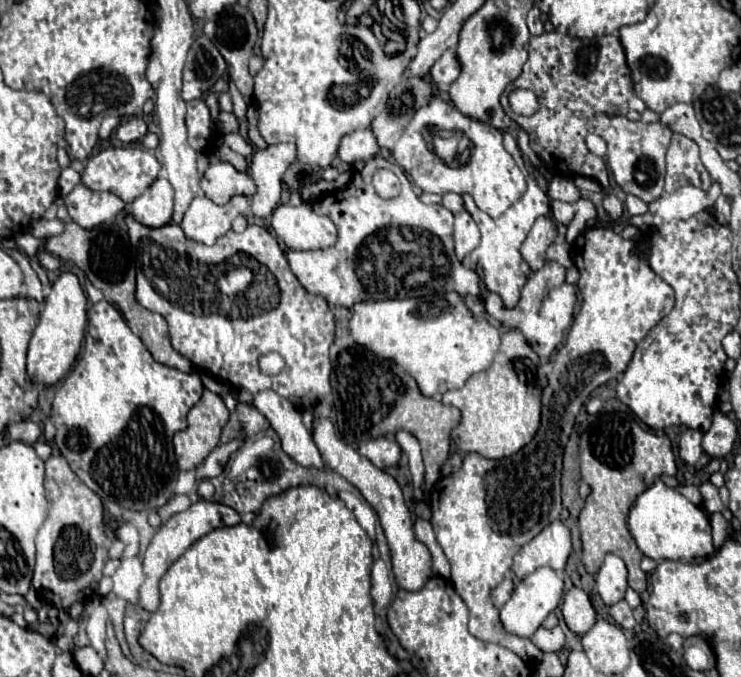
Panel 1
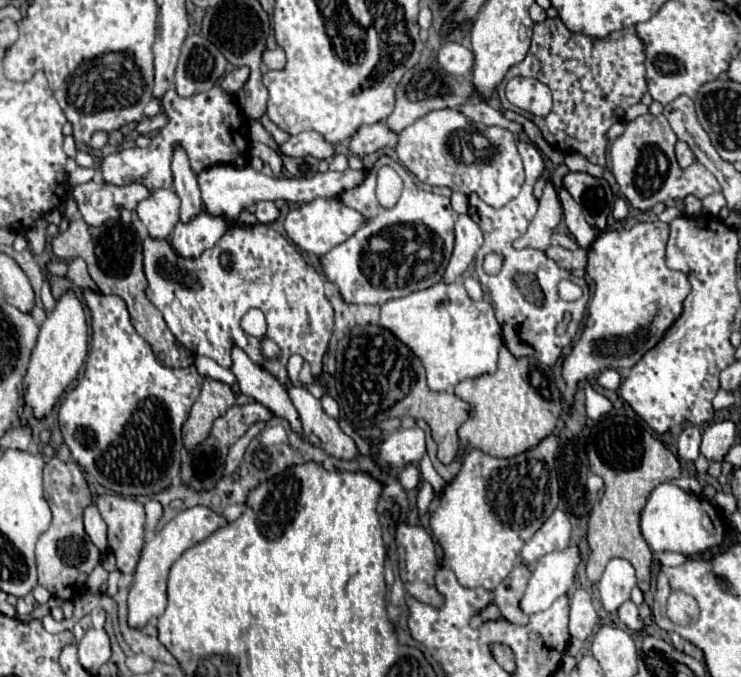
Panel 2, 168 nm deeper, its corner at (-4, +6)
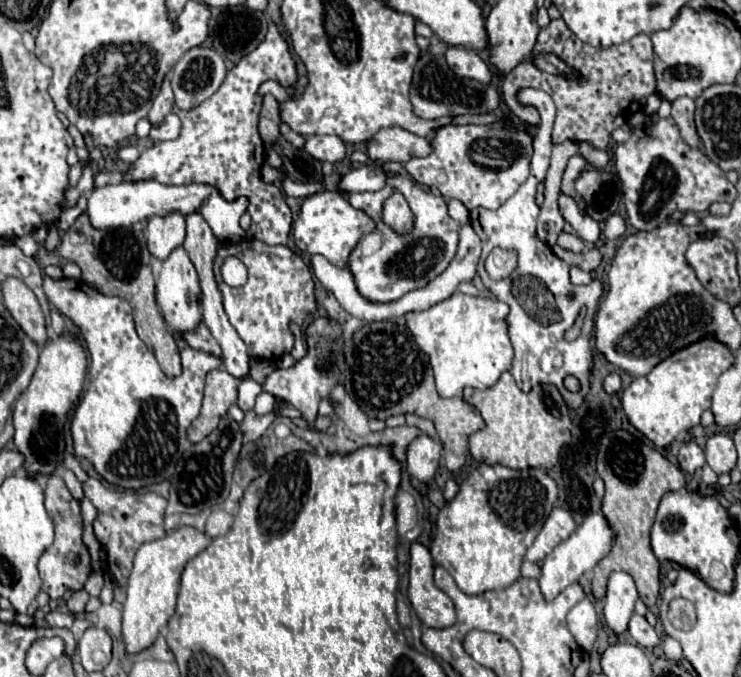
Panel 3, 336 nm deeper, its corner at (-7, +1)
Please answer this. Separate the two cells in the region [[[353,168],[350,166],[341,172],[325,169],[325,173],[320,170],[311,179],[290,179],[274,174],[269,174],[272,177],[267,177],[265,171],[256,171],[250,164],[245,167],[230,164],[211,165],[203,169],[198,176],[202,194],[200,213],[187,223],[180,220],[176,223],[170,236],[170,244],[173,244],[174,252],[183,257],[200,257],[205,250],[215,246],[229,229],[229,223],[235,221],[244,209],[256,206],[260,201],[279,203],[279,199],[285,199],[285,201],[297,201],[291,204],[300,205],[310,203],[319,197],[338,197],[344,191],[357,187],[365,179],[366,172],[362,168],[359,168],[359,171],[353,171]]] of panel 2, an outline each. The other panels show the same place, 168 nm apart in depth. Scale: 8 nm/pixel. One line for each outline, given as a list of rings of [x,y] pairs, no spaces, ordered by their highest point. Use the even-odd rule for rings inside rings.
[[[217,164],[203,169],[198,176],[199,188],[202,194],[202,206],[213,216],[222,216],[230,222],[235,221],[241,211],[250,206],[256,206],[260,201],[273,201],[279,203],[279,199],[285,201],[297,201],[291,204],[300,205],[310,203],[319,197],[338,197],[344,191],[357,187],[365,179],[366,172],[359,168],[353,171],[350,166],[345,171],[337,172],[325,169],[320,170],[311,179],[281,178],[274,174],[267,177],[265,171],[256,171],[250,164],[245,167],[236,167],[230,164]]]
[[[205,206],[200,213],[187,223],[176,223],[170,236],[170,244],[173,244],[174,252],[183,257],[200,257],[205,250],[214,247],[217,241],[223,237],[229,223],[226,217],[213,216]]]

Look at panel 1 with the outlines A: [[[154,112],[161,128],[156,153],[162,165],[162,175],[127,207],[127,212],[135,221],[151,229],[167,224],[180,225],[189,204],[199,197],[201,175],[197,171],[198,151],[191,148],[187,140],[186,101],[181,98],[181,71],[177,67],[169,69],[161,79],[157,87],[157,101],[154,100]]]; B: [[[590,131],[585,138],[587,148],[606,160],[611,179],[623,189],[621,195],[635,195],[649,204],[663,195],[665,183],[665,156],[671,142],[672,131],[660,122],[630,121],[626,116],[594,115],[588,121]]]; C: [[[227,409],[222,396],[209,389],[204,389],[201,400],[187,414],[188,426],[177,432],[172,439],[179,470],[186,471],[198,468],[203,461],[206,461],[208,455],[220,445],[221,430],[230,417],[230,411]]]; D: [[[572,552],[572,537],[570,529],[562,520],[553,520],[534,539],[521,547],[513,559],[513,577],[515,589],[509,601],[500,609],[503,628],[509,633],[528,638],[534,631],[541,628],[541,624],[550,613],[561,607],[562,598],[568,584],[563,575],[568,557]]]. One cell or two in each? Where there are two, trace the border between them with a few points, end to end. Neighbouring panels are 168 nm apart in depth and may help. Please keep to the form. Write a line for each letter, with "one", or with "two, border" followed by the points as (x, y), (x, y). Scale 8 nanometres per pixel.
A: two, border (162, 174), (173, 190), (172, 223)
B: two, border (590, 133), (595, 132), (606, 143), (605, 158)
C: one
D: two, border (562, 574), (550, 566), (543, 565), (538, 566), (522, 578), (515, 579)

